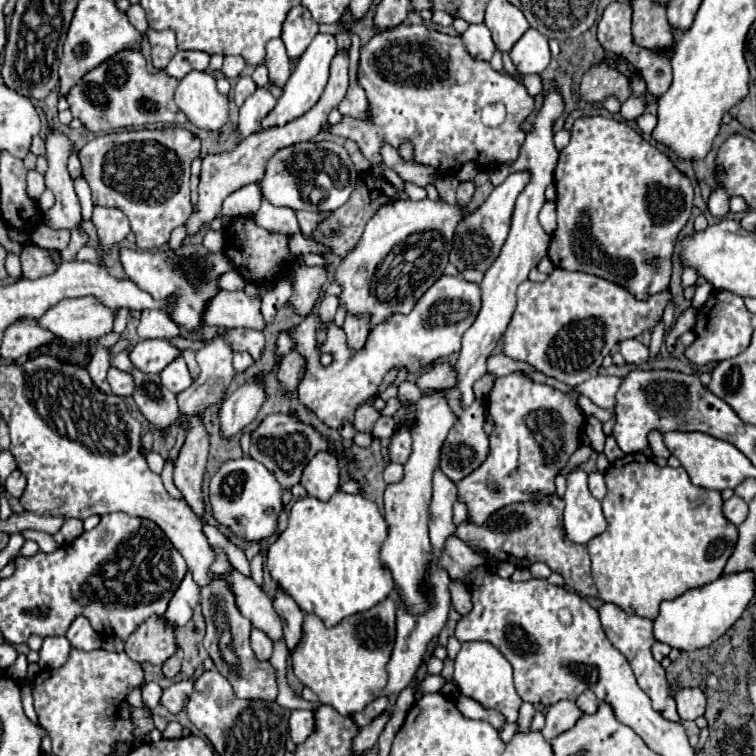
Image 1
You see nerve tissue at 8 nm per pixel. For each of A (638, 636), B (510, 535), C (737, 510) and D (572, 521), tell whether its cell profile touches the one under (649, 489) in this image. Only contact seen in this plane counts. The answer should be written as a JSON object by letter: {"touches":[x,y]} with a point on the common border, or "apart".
{"A":{"touches":[628,612]},"B":{"touches":[590,571]},"C":{"touches":[725,516]},"D":{"touches":[606,524]}}

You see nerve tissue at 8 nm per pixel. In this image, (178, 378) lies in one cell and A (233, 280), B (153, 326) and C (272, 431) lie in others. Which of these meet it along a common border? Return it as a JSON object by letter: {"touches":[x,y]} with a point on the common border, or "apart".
{"A":"apart","B":"apart","C":"apart"}

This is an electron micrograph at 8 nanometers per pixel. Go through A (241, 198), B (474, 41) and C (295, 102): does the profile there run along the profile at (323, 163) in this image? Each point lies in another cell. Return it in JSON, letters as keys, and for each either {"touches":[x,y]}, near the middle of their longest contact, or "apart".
{"A":{"touches":[259,191]},"B":"apart","C":"apart"}

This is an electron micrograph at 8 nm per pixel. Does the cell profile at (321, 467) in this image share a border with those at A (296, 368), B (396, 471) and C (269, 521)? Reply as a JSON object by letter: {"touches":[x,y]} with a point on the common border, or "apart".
{"A":"apart","B":"apart","C":"apart"}

